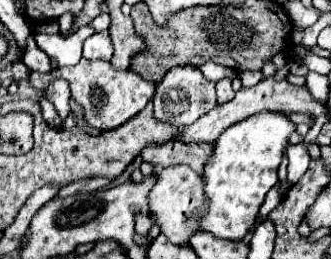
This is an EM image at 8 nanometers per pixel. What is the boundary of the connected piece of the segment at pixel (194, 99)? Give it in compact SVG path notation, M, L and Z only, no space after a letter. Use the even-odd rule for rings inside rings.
M174 67L170 69L164 79L158 83L156 87L156 95L154 95L154 117L158 121L166 121L174 127L184 127L190 125L194 121L198 121L198 117L202 117L204 113L208 113L210 109L216 107L216 89L214 83L208 81L200 69L196 67Z

